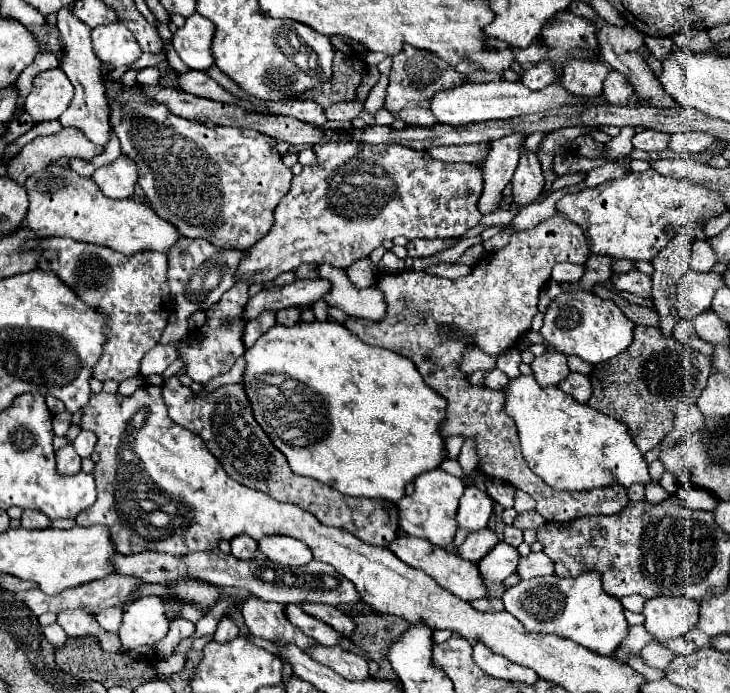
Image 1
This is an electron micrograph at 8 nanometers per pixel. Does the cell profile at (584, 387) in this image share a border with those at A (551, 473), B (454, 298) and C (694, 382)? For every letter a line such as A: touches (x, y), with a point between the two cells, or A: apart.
A: touches (570, 396)
B: apart
C: touches (591, 388)

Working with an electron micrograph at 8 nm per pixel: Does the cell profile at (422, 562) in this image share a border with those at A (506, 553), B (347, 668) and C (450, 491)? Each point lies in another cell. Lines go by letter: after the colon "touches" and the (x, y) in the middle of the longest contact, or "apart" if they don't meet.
A: touches (479, 573)
B: apart
C: touches (426, 539)

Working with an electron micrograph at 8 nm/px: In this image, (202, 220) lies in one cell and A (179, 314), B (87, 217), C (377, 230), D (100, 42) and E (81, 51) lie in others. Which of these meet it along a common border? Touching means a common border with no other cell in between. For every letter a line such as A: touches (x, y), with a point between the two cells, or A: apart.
A: touches (214, 244)
B: touches (164, 218)
C: touches (273, 214)
D: touches (106, 66)
E: touches (105, 94)

